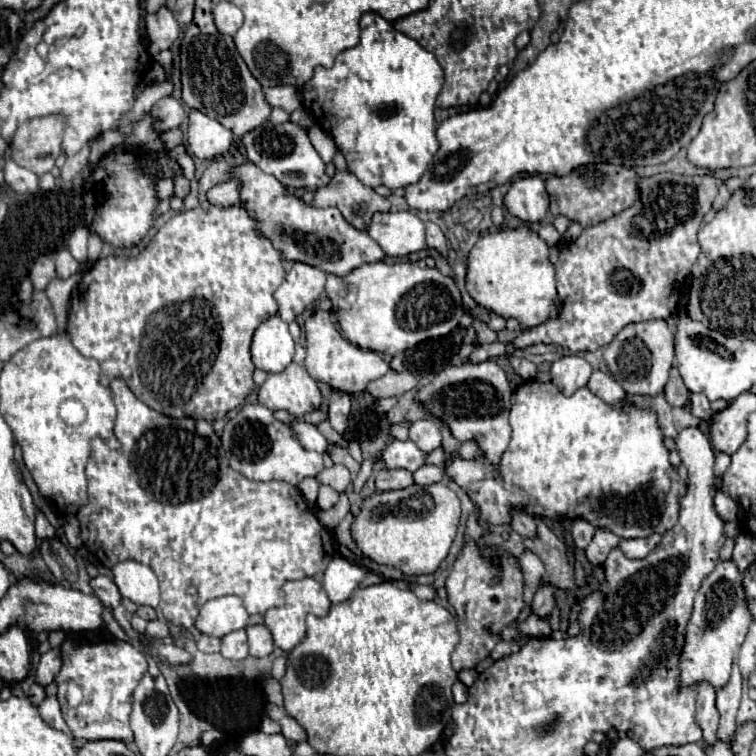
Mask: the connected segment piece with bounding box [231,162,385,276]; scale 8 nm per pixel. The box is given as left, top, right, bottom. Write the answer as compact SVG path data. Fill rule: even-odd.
M247 162L231 170L231 178L241 184L239 206L253 216L257 224L257 234L265 236L273 248L277 248L281 260L313 264L327 274L347 276L353 268L361 264L383 260L383 250L367 232L353 228L337 208L315 208L305 204L301 198L293 196L279 180L261 172L255 164Z

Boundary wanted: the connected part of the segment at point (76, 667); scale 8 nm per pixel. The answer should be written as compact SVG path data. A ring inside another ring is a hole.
M123 640L109 642L61 642L61 670L55 676L57 698L61 700L65 722L73 732L75 740L121 740L125 744L133 742L133 732L129 728L131 698L133 688L139 684L141 676L147 672L147 658L143 652L133 648ZM69 680L77 684L77 692L69 690Z

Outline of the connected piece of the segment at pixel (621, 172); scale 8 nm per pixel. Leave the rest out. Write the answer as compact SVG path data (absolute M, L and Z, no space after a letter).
M587 164L581 168L575 168L567 176L551 176L545 182L549 192L549 210L553 216L565 214L569 220L579 222L583 228L599 224L617 212L629 208L637 196L637 174L631 168L625 166L613 166L613 164Z

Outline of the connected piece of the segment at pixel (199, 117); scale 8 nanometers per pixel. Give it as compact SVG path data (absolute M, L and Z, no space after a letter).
M191 110L187 124L187 142L189 142L189 152L193 156L211 160L229 150L233 134L217 120L205 116L199 110Z

